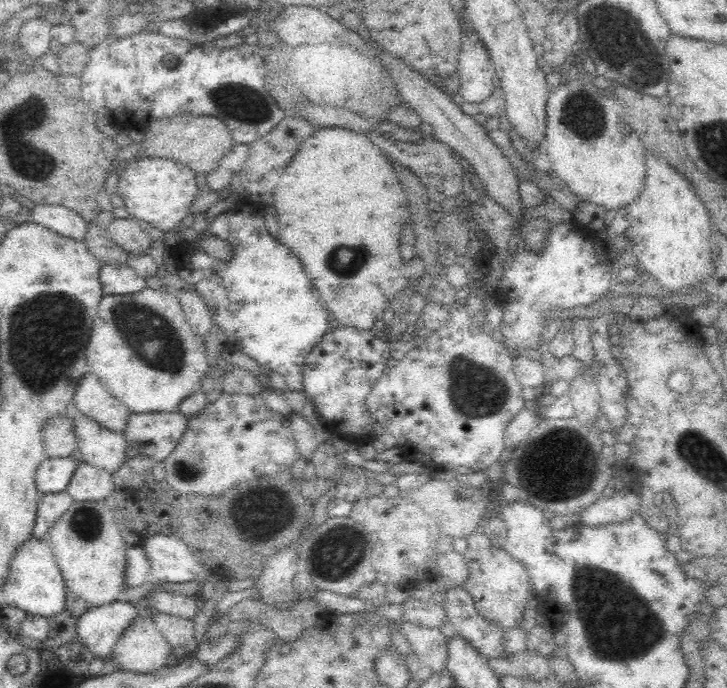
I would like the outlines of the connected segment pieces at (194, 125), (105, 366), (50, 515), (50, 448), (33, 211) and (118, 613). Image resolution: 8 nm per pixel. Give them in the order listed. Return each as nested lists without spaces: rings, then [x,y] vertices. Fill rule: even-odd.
[[[188,113],[164,116],[145,126],[148,126],[148,130],[144,144],[146,144],[146,154],[150,158],[169,158],[181,162],[189,166],[196,176],[216,171],[222,156],[235,144],[228,127],[214,116]]]
[[[150,287],[134,294],[102,295],[98,314],[93,322],[92,336],[85,350],[87,365],[89,372],[93,373],[130,413],[177,411],[188,396],[200,391],[202,381],[212,366],[213,362],[206,355],[204,341],[184,322],[185,315],[180,305],[176,295],[170,296]]]
[[[66,491],[41,494],[36,510],[33,536],[37,539],[45,538],[48,529],[58,522],[58,518],[66,513],[73,501],[73,498]]]
[[[66,415],[48,420],[43,429],[43,448],[47,458],[72,456],[77,451],[76,432]]]
[[[30,204],[29,222],[35,222],[74,240],[83,240],[92,222],[86,222],[80,214],[62,205]]]
[[[114,601],[90,607],[77,622],[79,639],[96,658],[108,659],[124,629],[138,616],[134,601]]]

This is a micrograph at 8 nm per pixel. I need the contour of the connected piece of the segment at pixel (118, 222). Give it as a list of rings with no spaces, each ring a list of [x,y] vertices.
[[[133,218],[114,219],[106,228],[110,238],[132,255],[144,255],[154,241]]]

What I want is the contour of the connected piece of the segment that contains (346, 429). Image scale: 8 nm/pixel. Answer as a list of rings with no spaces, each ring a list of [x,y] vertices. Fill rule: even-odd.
[[[336,326],[336,330],[331,328],[306,357],[302,392],[314,403],[316,413],[322,416],[333,438],[346,439],[373,432],[377,420],[369,414],[365,401],[387,370],[386,362],[391,357],[389,343],[390,340],[380,339],[376,331]]]

